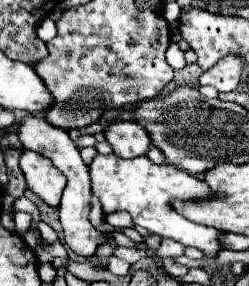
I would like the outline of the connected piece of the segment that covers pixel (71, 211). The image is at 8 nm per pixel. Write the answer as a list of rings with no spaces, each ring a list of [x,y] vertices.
[[[25,115],[21,119],[21,123],[17,125],[17,135],[19,141],[23,143],[25,149],[37,151],[45,157],[49,157],[53,161],[53,165],[63,171],[63,175],[67,177],[67,187],[63,191],[61,203],[59,203],[59,217],[61,217],[61,225],[63,225],[63,233],[65,233],[65,243],[83,257],[91,257],[101,241],[101,237],[105,233],[97,231],[91,221],[89,221],[89,211],[91,211],[91,183],[89,183],[89,169],[83,163],[79,151],[75,149],[73,141],[69,139],[67,131],[57,129],[53,125],[49,125],[45,119],[37,117],[37,115]]]

